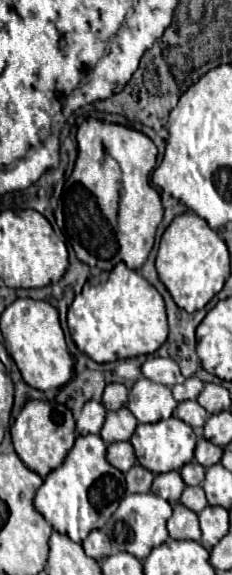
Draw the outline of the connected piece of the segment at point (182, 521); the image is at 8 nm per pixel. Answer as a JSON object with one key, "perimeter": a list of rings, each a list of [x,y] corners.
{"perimeter":[[[176,505],[172,517],[168,519],[168,531],[172,539],[190,539],[200,541],[200,525],[198,515],[192,509],[186,509],[184,505]]]}

